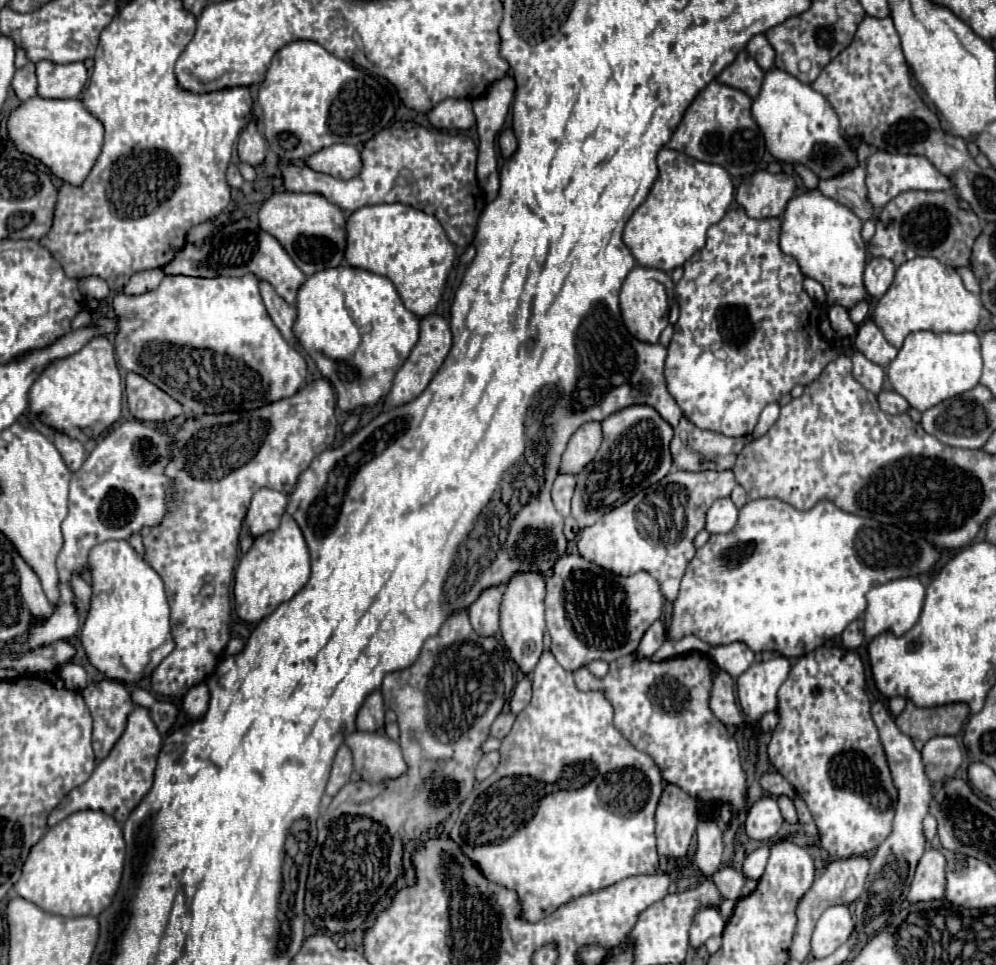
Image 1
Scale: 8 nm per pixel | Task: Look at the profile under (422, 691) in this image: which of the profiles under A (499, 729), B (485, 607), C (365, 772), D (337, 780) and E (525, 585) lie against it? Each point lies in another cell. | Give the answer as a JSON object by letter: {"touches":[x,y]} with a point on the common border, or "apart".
{"A":{"touches":[494,720]},"B":{"touches":[474,630]},"C":{"touches":[389,779]},"D":{"touches":[341,789]},"E":{"touches":[506,649]}}

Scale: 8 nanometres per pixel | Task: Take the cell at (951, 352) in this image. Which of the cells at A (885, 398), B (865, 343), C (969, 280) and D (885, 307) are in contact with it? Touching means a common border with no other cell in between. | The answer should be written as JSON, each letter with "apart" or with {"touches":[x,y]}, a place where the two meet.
{"A":{"touches":[900,395]},"B":{"touches":[893,359]},"C":"apart","D":{"touches":[935,332]}}

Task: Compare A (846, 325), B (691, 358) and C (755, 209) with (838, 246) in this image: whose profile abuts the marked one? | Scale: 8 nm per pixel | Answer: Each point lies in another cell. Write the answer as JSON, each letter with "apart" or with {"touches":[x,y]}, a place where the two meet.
{"A":{"touches":[840,305]},"B":{"touches":[787,253]},"C":{"touches":[787,203]}}

